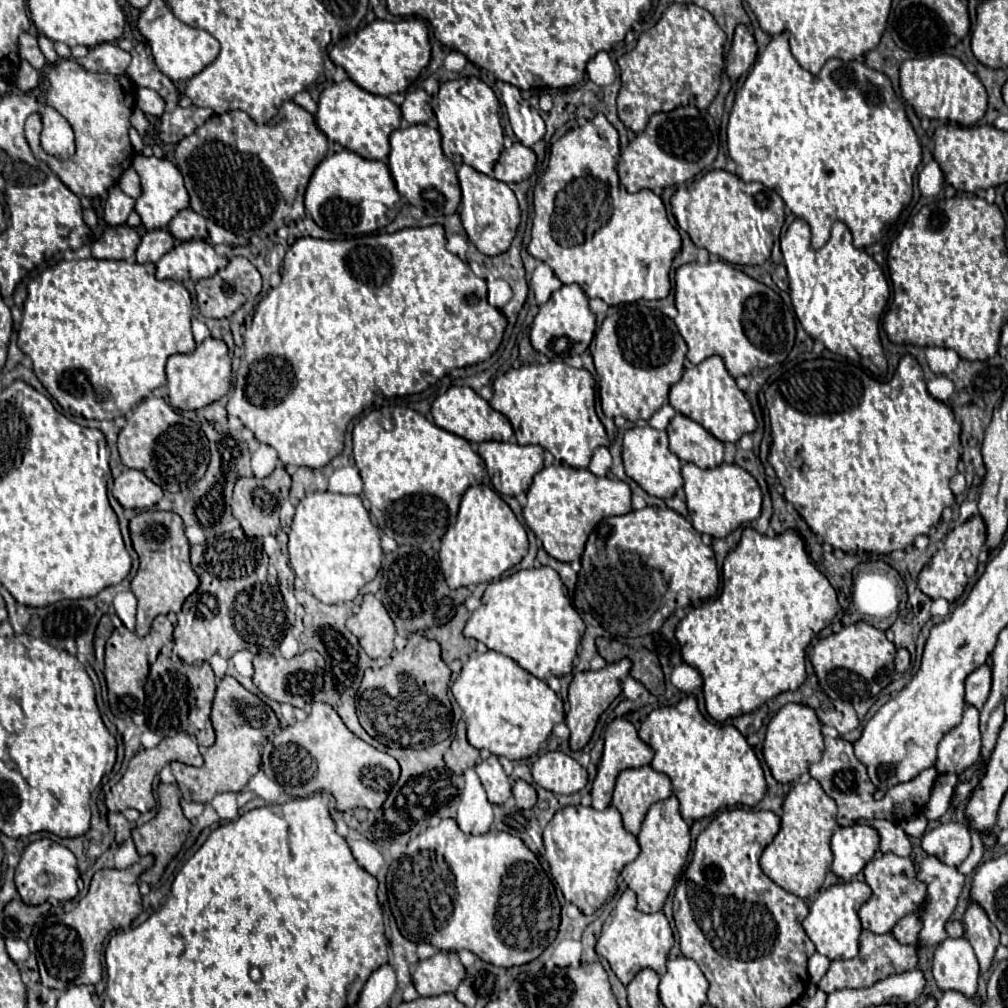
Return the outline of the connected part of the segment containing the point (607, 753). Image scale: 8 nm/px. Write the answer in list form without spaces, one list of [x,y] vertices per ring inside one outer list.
[[[615,719],[613,723],[609,723],[609,727],[605,731],[605,751],[603,751],[603,757],[601,757],[601,763],[599,763],[599,769],[597,769],[597,777],[593,781],[593,789],[591,789],[591,795],[593,795],[591,807],[605,809],[611,803],[617,775],[623,769],[649,765],[651,759],[653,759],[653,749],[639,739],[637,729],[633,727],[633,723],[629,723],[627,719]]]

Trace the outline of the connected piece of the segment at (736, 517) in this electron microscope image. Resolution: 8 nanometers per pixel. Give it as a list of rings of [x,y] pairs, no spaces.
[[[685,463],[681,467],[681,475],[683,475],[683,489],[685,489],[685,495],[687,495],[687,509],[689,509],[689,517],[691,517],[691,523],[693,527],[699,531],[699,533],[707,533],[711,537],[727,537],[729,533],[733,533],[739,525],[743,523],[749,523],[753,519],[759,517],[761,513],[761,489],[759,489],[759,483],[755,481],[755,477],[745,471],[743,467],[735,465],[735,463],[721,463],[713,469],[701,469],[693,463]]]

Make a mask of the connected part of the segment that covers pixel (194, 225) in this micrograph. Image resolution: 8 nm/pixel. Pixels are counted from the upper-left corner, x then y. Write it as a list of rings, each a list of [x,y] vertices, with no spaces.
[[[193,209],[179,211],[171,223],[169,223],[169,233],[179,239],[179,241],[189,241],[189,239],[207,239],[207,227],[205,227],[205,217],[197,215]]]

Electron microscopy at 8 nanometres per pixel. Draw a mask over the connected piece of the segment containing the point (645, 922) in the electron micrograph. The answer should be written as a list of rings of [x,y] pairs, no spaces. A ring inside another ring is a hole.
[[[627,889],[621,895],[617,907],[603,923],[603,931],[597,939],[597,953],[611,963],[611,969],[615,971],[615,975],[621,979],[623,985],[627,985],[637,975],[637,971],[645,967],[655,969],[659,975],[665,975],[665,959],[671,947],[673,947],[673,931],[663,911],[641,913],[637,909],[637,897],[631,889]]]

